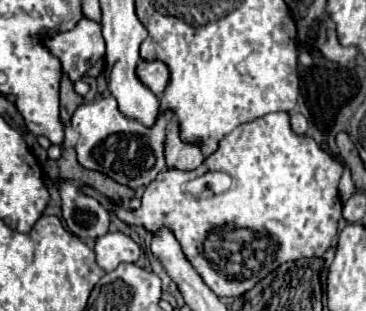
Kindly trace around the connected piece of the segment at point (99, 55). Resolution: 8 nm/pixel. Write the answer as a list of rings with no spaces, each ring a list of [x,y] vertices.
[[[81,17],[77,27],[71,31],[55,33],[53,37],[39,37],[39,43],[61,61],[63,71],[71,77],[71,81],[85,75],[87,69],[95,61],[103,59],[105,53],[101,25],[87,17]]]

